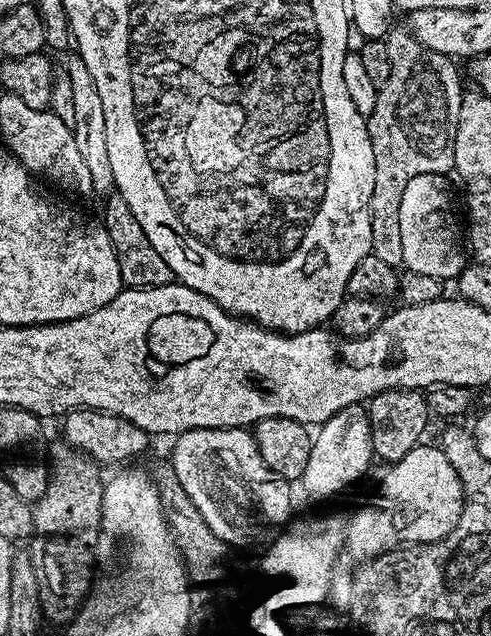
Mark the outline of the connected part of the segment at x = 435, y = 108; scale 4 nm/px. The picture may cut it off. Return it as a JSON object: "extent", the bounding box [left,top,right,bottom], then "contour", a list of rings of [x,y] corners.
{"extent":[366,28,456,268],"contour":[[[394,28],[384,39],[391,60],[391,76],[379,89],[376,108],[372,108],[366,120],[372,152],[376,156],[376,184],[370,201],[370,253],[384,260],[384,264],[398,268],[404,256],[400,241],[400,200],[404,200],[404,187],[412,176],[449,175],[454,170],[456,122],[442,86],[449,84],[455,63],[447,55],[416,40],[409,29]]]}

